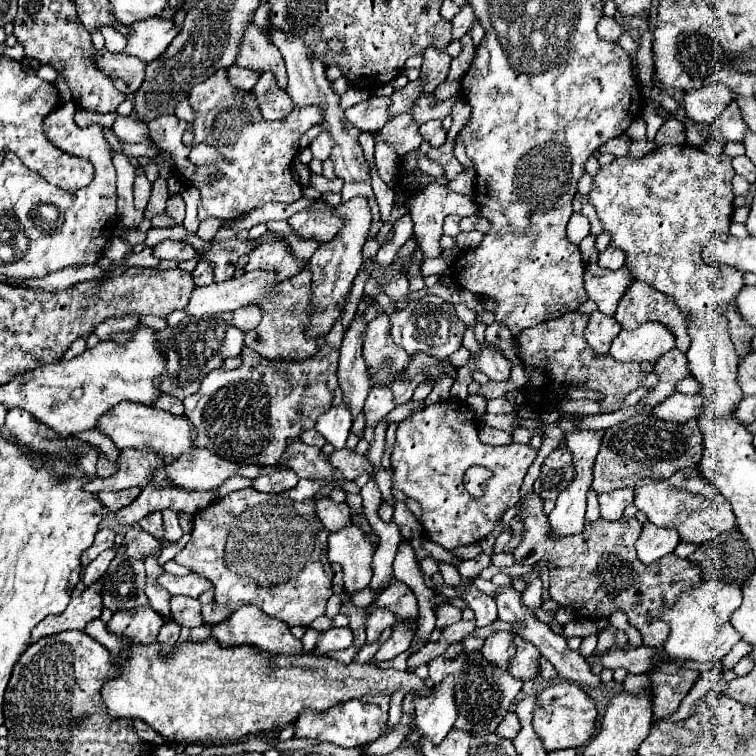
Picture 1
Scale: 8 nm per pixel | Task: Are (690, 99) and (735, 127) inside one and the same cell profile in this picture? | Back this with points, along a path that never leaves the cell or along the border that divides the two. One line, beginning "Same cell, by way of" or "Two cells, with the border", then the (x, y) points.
Two cells, with the border (705, 128), (710, 123), (715, 122), (715, 120), (718, 119), (719, 114), (722, 114), (723, 110), (732, 101), (734, 101)

